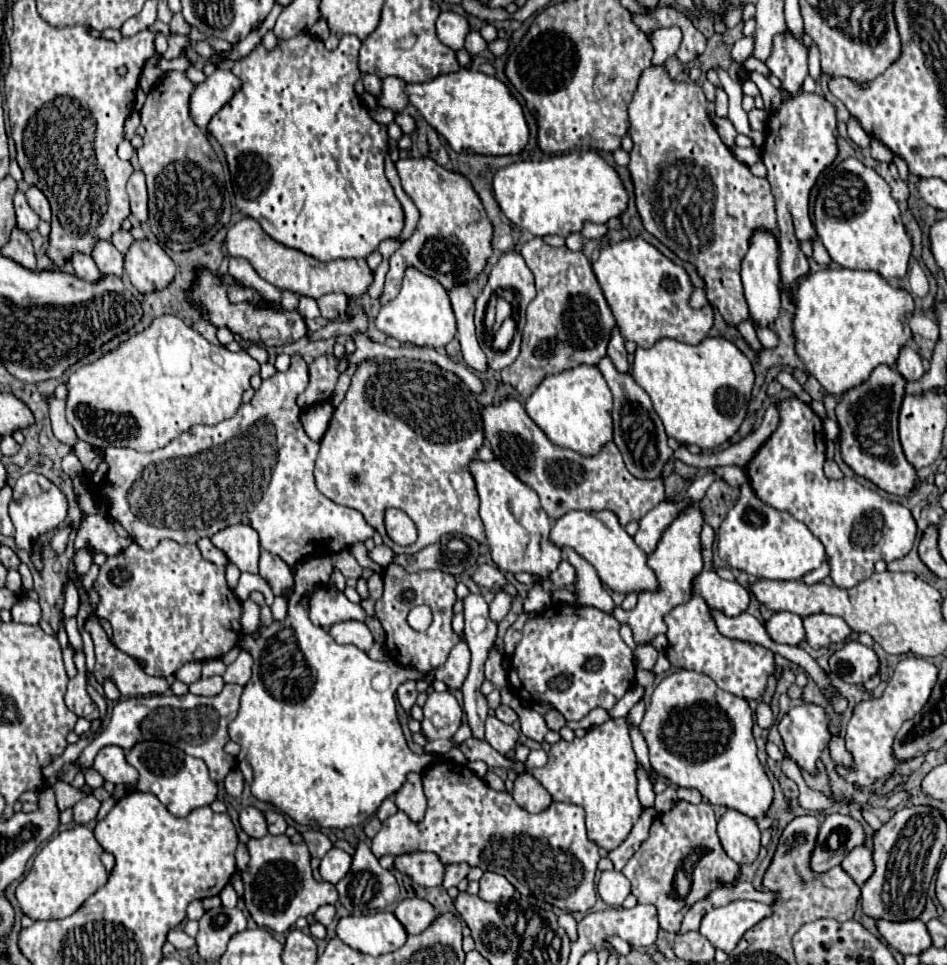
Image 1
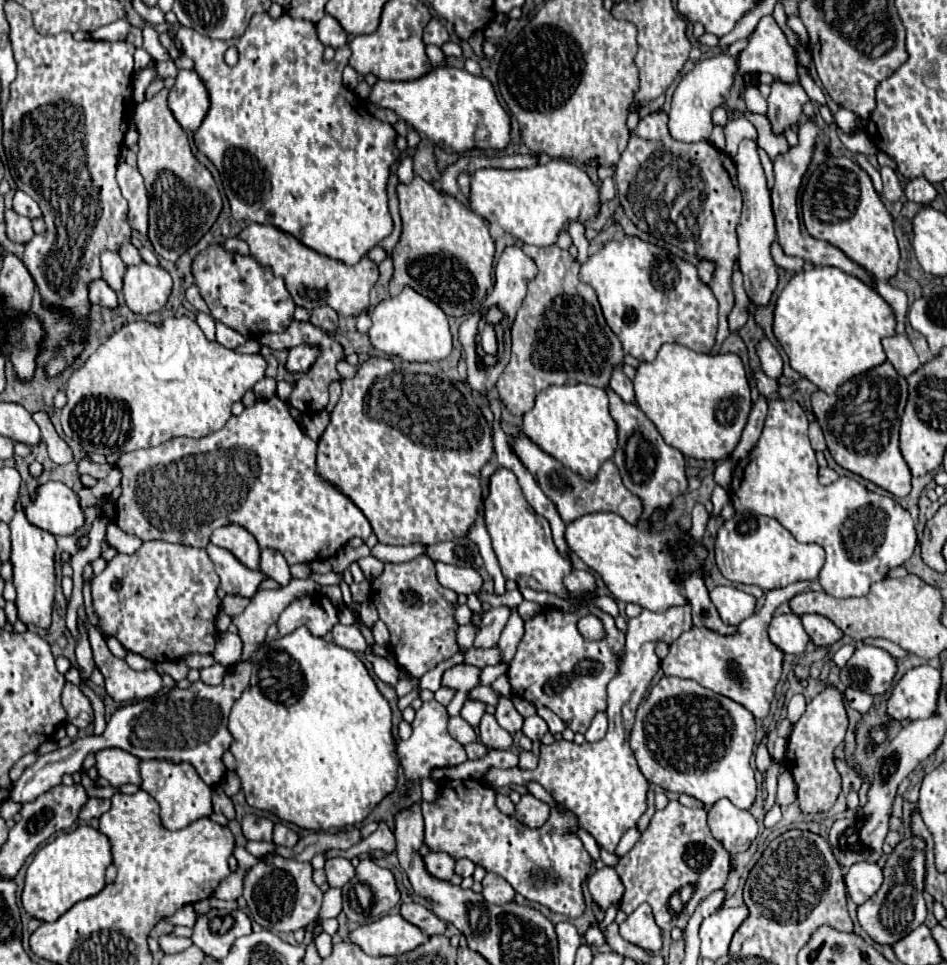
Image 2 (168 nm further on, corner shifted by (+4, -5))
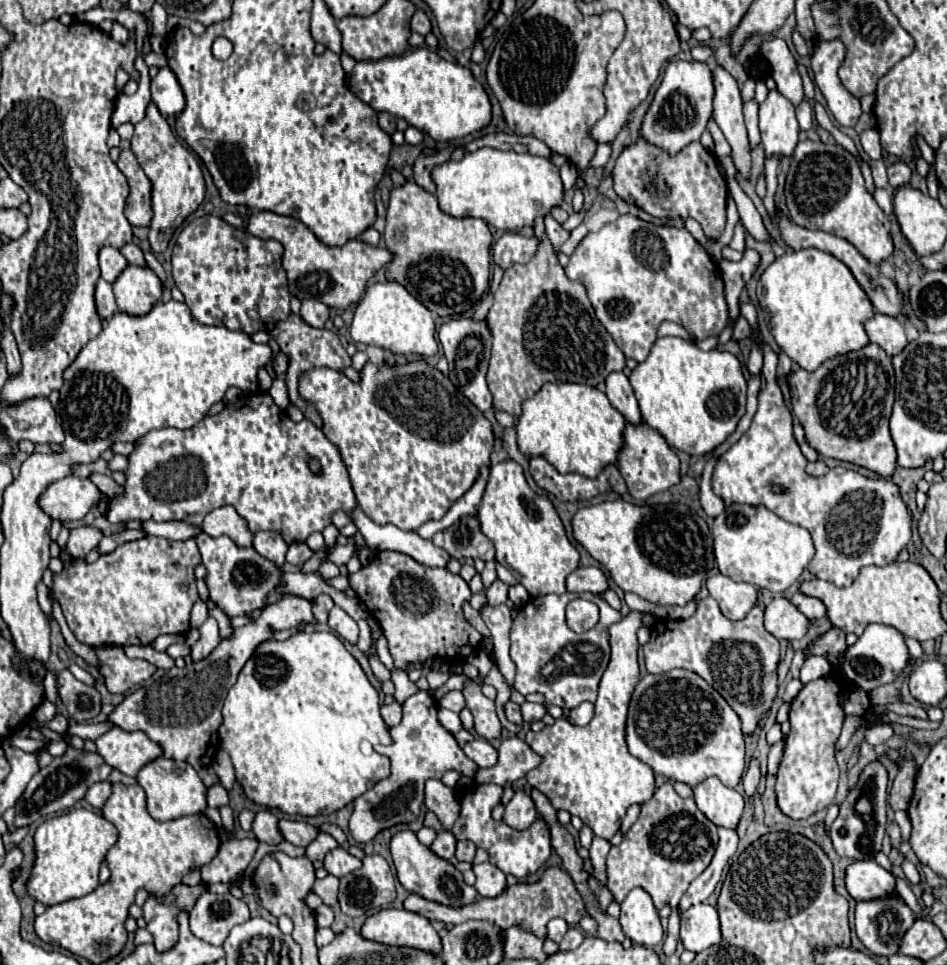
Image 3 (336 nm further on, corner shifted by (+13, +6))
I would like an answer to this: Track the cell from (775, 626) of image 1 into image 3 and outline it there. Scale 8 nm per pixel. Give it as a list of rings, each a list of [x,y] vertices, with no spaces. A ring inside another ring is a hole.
[[[774,597],[764,611],[766,631],[780,641],[802,639],[808,631],[808,625],[810,621],[786,597]]]

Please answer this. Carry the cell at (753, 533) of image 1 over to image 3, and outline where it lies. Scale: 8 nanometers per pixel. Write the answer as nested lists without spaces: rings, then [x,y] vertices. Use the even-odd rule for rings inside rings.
[[[730,505],[714,519],[714,555],[722,575],[734,581],[746,581],[772,593],[788,589],[814,557],[812,537],[806,529],[790,525],[766,507]]]

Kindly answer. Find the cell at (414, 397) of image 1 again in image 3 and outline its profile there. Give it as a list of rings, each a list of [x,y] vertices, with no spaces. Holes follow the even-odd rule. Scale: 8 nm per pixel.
[[[368,361],[360,371],[360,381],[350,381],[328,367],[310,369],[300,377],[300,395],[316,405],[324,421],[322,433],[338,447],[346,463],[358,507],[378,525],[392,523],[402,531],[414,531],[430,519],[442,519],[452,503],[472,487],[480,465],[490,463],[494,445],[490,421],[446,375],[426,361],[404,365]]]

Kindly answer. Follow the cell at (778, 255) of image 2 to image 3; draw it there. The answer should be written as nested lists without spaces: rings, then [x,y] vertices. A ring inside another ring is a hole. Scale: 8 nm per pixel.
[[[728,179],[728,193],[732,195],[732,199],[736,201],[738,213],[740,213],[740,223],[744,225],[744,229],[756,239],[756,241],[766,241],[770,243],[770,235],[762,223],[760,213],[756,211],[754,203],[748,199],[748,195],[742,191],[738,179]]]

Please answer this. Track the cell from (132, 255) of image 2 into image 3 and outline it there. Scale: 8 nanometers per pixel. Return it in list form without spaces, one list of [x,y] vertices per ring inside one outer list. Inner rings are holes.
[[[126,243],[126,245],[120,249],[120,253],[122,253],[122,255],[128,259],[128,263],[132,263],[132,265],[140,265],[140,267],[146,265],[144,255],[142,255],[142,249],[140,249],[138,245],[134,245],[134,243]]]

